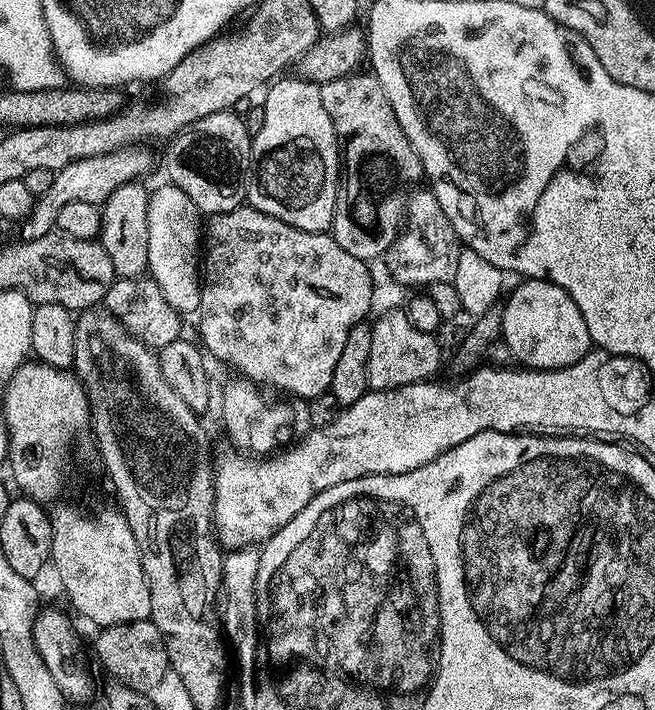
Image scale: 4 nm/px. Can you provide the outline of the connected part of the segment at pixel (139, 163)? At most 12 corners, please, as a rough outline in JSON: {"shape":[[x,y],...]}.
{"shape":[[148,146],[70,162],[19,225],[53,231],[62,206],[97,206],[152,168]]}

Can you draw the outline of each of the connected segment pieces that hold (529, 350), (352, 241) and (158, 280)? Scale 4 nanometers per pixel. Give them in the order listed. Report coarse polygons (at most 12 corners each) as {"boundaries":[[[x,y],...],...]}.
{"boundaries":[[[550,280],[502,304],[502,344],[525,369],[593,347],[582,310]],[[374,74],[320,85],[342,175],[330,235],[365,262],[421,179]],[[152,188],[150,279],[181,314],[200,307],[202,213]]]}

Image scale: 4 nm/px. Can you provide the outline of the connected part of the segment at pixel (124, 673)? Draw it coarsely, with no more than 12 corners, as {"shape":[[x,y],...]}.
{"shape":[[152,619],[97,633],[115,683],[150,694],[170,671]]}

